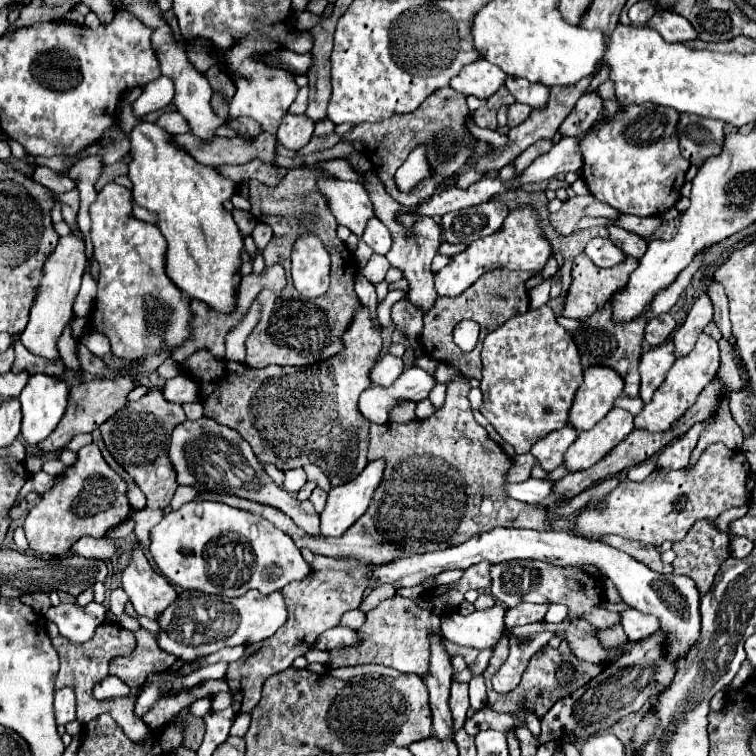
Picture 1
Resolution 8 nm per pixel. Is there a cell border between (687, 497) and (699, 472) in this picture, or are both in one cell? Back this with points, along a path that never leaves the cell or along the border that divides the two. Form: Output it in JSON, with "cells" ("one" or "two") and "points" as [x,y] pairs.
{"cells":"one","points":[[698,486]]}

